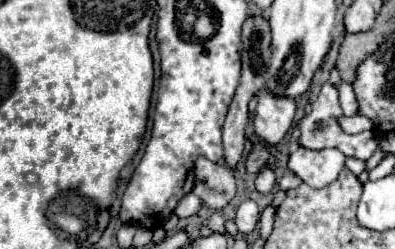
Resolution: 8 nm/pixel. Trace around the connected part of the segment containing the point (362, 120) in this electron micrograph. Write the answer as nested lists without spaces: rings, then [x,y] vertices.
[[[360,114],[350,116],[350,118],[342,116],[338,122],[340,122],[342,130],[344,130],[344,132],[348,132],[348,134],[358,134],[358,132],[364,132],[364,130],[376,130],[374,122],[372,122],[372,120],[368,120],[366,116],[360,116]]]

